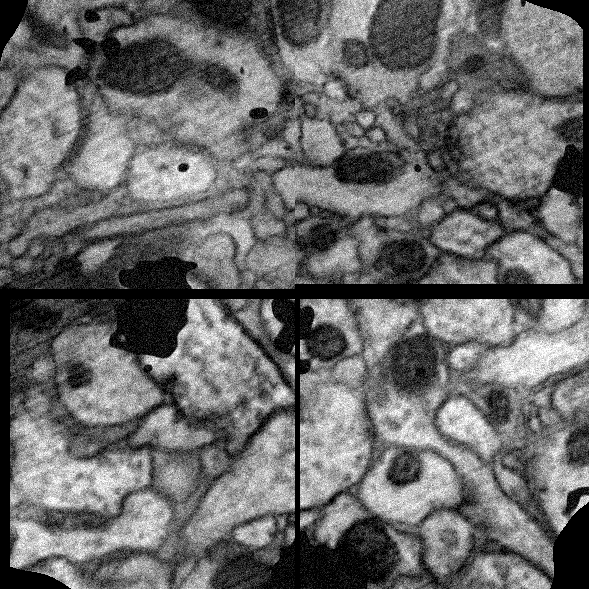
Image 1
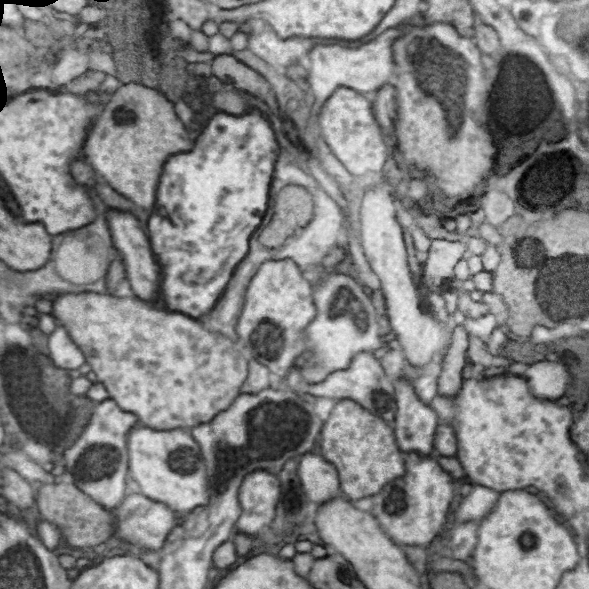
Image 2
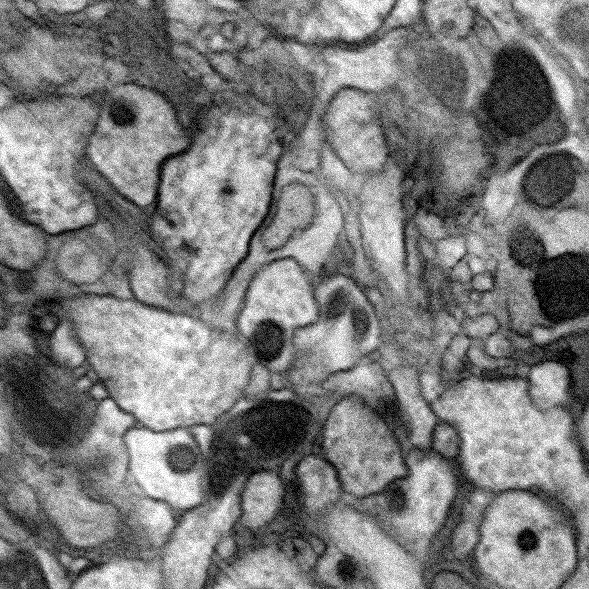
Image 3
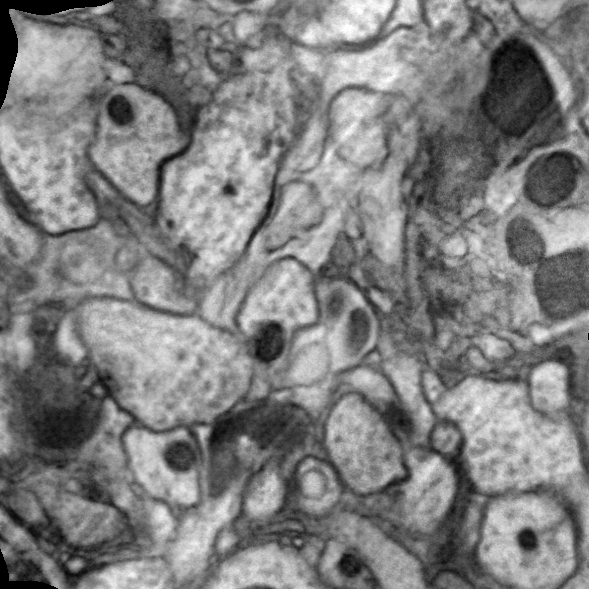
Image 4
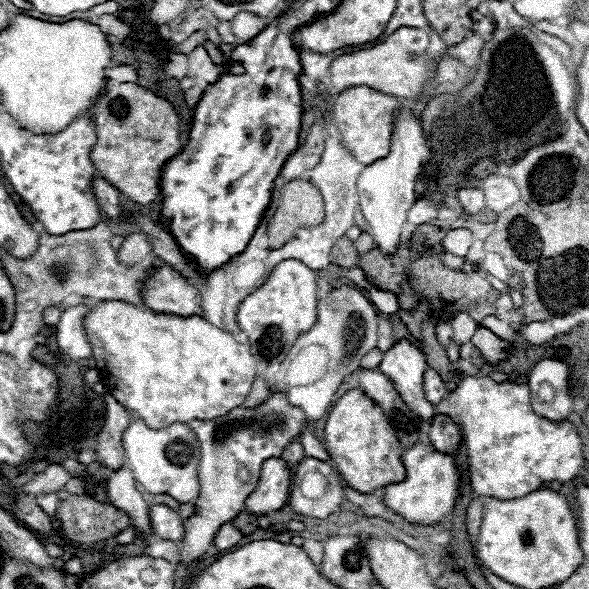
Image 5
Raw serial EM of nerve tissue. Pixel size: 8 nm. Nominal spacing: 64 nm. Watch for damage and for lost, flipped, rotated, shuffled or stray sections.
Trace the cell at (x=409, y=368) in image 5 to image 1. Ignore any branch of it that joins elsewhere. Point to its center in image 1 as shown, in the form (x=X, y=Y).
(x=465, y=234)

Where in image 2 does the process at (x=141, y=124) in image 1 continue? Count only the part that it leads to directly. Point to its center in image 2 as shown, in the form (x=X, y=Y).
(x=384, y=103)

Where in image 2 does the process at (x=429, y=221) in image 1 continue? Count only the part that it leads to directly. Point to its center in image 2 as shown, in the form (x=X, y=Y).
(x=426, y=386)

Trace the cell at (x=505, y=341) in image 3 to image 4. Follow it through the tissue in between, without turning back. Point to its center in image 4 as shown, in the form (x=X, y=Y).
(x=498, y=350)

